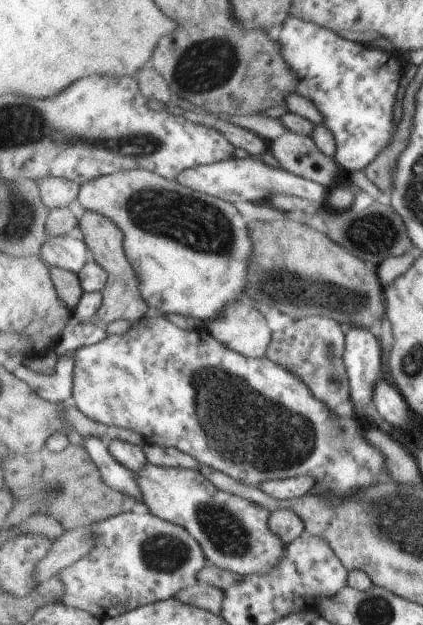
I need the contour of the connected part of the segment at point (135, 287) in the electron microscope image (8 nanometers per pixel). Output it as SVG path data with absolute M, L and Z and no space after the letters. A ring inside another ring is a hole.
M85 212L79 222L85 243L92 251L93 259L104 267L108 273L108 284L102 291L103 301L101 310L93 323L106 327L113 321L127 319L131 324L145 319L150 305L141 293L141 284L136 271L133 269L126 250L124 249L124 231L109 217L97 212Z

